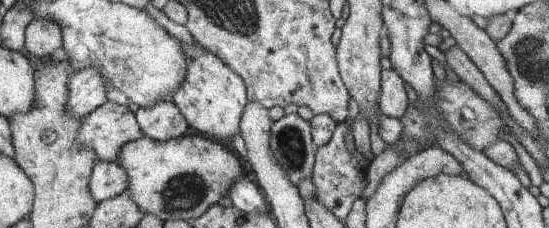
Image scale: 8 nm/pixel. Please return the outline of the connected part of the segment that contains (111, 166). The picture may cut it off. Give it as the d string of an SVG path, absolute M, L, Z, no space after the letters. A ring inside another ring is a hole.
M97 160L90 178L90 190L96 202L117 196L127 190L127 171L119 162Z

